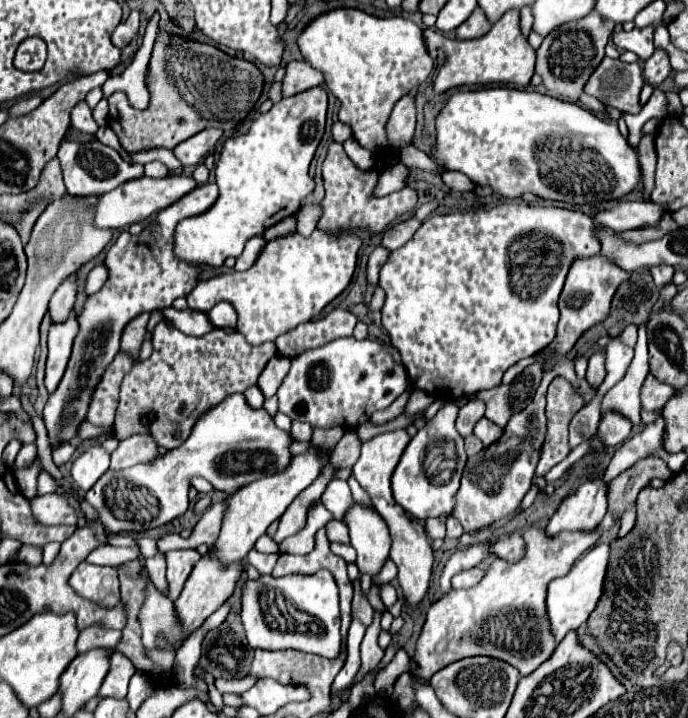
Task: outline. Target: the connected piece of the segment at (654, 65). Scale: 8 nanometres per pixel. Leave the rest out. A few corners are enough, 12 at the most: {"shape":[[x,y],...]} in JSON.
{"shape":[[660,53],[648,59],[644,77],[650,83],[660,83]]}

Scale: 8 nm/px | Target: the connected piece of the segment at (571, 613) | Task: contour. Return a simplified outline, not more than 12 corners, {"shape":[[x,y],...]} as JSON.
{"shape":[[610,545],[586,551],[548,585],[556,641],[596,609]]}

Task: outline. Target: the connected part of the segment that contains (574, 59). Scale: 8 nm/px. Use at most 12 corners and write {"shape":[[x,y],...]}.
{"shape":[[612,21],[560,25],[536,51],[550,95],[578,103]]}

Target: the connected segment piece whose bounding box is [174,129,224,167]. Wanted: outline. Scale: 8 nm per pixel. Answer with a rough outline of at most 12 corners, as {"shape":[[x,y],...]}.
{"shape":[[204,129],[180,143],[174,155],[182,165],[198,165],[222,137]]}

